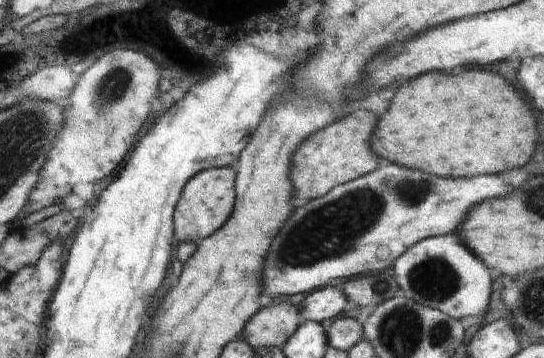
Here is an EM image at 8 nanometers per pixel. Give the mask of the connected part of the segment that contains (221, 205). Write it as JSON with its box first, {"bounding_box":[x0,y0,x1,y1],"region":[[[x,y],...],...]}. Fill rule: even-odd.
{"bounding_box":[174,168,236,240],"region":[[[210,168],[196,174],[184,188],[174,212],[174,230],[180,240],[202,240],[218,230],[234,210],[236,172],[232,168]]]}

